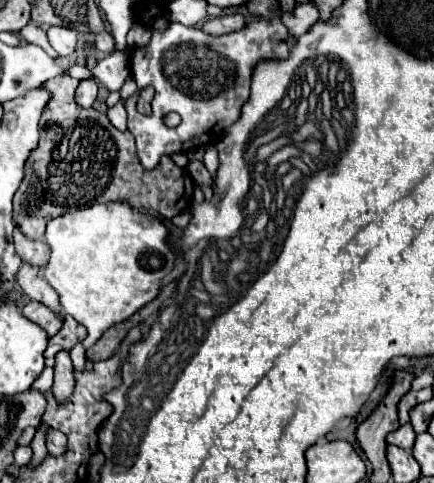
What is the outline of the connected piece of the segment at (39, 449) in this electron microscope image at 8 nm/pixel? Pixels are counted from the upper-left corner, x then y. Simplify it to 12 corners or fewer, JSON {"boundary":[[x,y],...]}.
{"boundary":[[41,424],[37,428],[31,450],[31,466],[47,456],[45,448],[45,430],[49,426]]}

